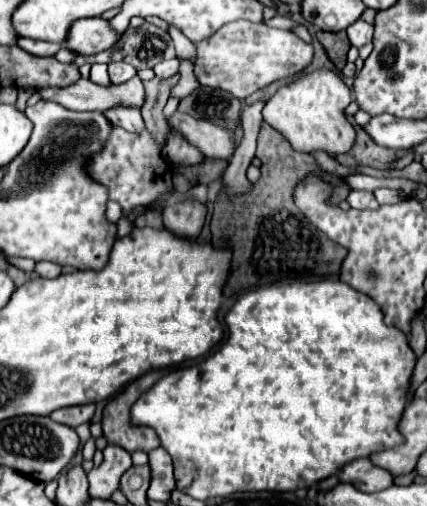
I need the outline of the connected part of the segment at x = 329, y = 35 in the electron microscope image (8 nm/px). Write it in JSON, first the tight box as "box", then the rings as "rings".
{"box":[316,32,350,70],"rings":[[[318,32],[316,38],[324,46],[324,50],[326,50],[328,58],[332,60],[332,64],[338,70],[342,70],[344,64],[346,64],[346,52],[350,48],[346,32]]]}

